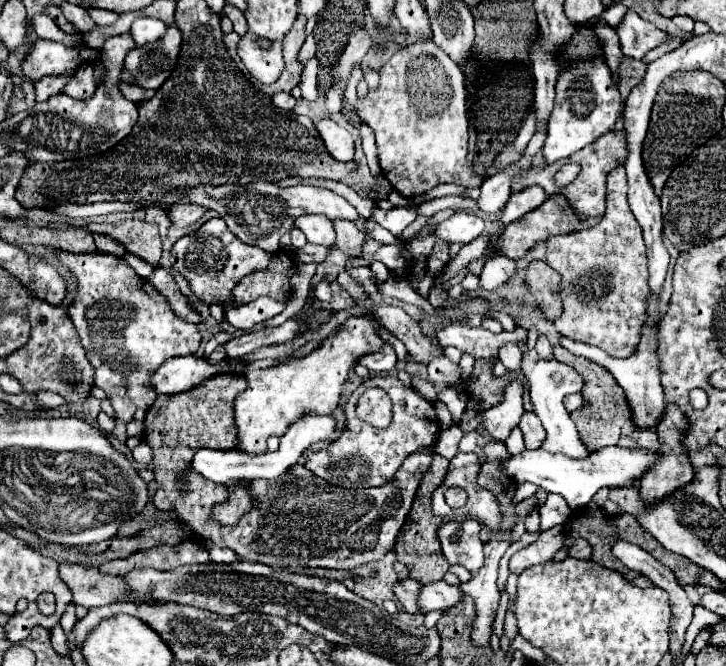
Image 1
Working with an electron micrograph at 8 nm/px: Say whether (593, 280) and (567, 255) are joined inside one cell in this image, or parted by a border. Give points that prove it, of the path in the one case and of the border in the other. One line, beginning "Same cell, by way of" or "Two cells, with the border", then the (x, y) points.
Same cell, by way of (580, 265)

